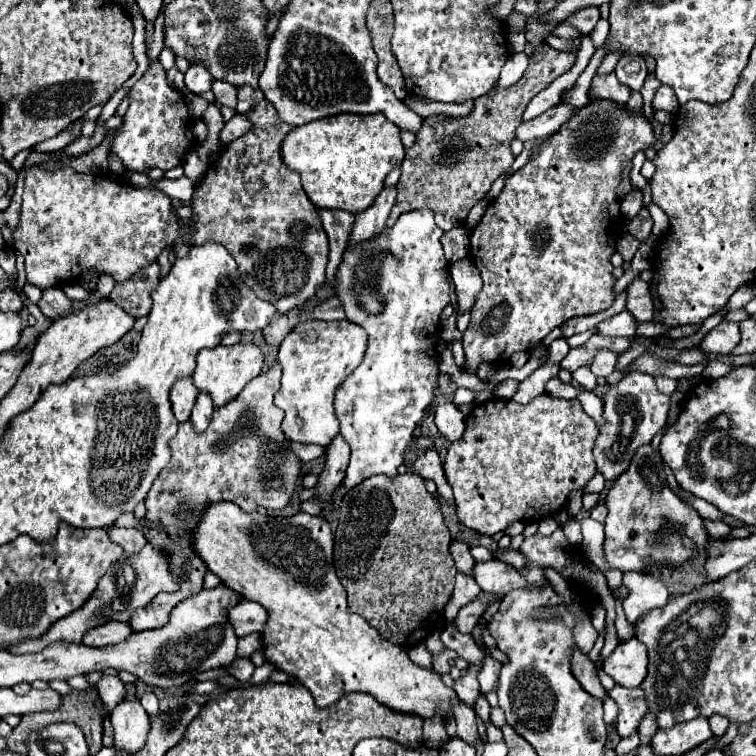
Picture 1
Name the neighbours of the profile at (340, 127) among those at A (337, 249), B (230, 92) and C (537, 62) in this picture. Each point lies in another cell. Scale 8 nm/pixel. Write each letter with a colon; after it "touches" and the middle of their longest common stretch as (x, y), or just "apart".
A: touches (337, 209)
B: apart
C: touches (403, 158)

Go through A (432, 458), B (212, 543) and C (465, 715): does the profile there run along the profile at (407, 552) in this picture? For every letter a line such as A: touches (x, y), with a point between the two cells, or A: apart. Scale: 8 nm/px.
A: touches (419, 475)
B: touches (356, 612)
C: apart

